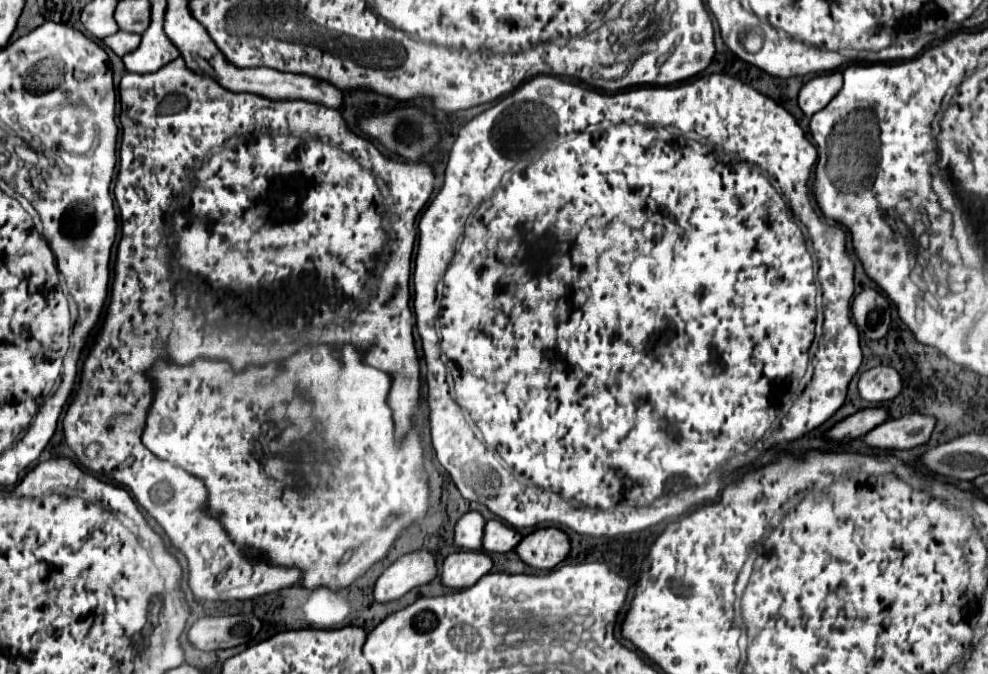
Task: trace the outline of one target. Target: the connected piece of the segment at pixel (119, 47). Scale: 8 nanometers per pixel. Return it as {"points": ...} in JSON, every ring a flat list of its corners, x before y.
{"points":[[118,31,118,33,110,35,110,37,106,37,104,45,110,47,118,57,124,57,126,53,130,53,130,51,134,51,138,47,138,41,140,41,140,35]]}

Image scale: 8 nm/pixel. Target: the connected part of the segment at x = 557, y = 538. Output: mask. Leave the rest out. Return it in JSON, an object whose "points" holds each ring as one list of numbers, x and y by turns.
{"points":[[542,527,526,535,514,549,518,557,534,567,550,571,558,563,562,563,570,551,570,541,566,533,558,531,556,527]]}

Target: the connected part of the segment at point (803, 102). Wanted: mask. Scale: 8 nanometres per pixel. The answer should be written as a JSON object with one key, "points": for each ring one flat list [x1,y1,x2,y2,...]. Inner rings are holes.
{"points":[[826,73,810,79,798,95,798,105,806,117,824,109,842,87,842,73]]}

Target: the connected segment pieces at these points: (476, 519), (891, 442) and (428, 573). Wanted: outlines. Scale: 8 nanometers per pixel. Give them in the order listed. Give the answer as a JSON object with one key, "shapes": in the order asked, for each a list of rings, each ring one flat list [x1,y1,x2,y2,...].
{"shapes":[[[468,511,456,523,454,543,464,551,480,551,482,549,482,531,484,531,482,515,478,511]],[[904,415,874,427,864,435,864,443,872,449,914,449,930,439,934,423,926,415]],[[414,551,396,559,376,581,376,603,388,603,404,597,410,589,432,581,436,575,434,555,428,551]]]}

